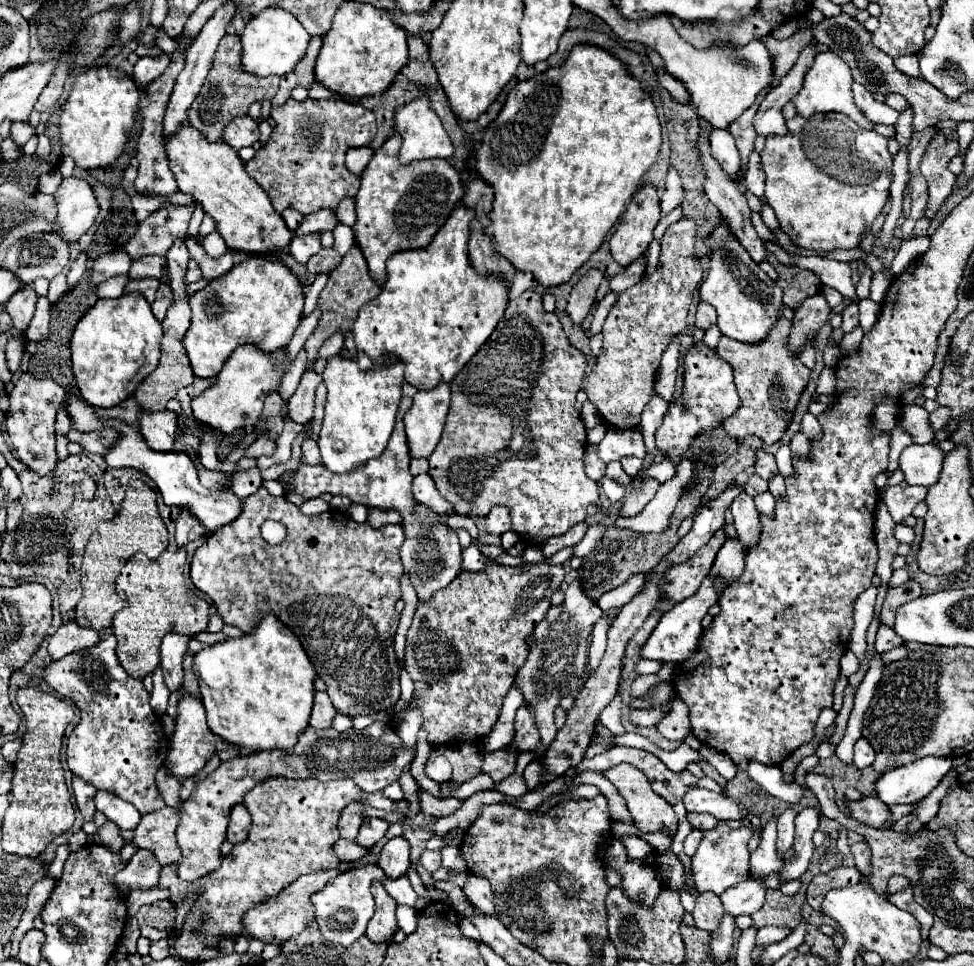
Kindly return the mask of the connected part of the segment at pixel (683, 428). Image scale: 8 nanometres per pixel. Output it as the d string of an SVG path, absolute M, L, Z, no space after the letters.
M695 342L685 358L683 358L683 392L675 400L675 404L669 406L669 410L663 416L663 424L657 428L657 450L669 458L675 464L675 470L679 462L687 456L687 452L693 446L693 440L701 434L709 434L715 428L723 424L725 418L735 414L739 408L739 394L735 390L733 382L733 368L729 362L721 360L715 350L711 350L705 342Z

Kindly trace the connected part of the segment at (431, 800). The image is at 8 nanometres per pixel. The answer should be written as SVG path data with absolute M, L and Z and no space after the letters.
M425 790L423 794L419 794L419 798L421 798L421 812L427 816L449 816L451 812L457 810L457 800L437 800Z

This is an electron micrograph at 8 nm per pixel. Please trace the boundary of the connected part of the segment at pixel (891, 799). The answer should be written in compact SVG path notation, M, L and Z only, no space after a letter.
M921 758L915 760L913 764L899 766L893 772L885 772L877 780L877 798L883 800L885 804L915 804L935 790L935 786L951 770L951 766L953 766L951 758Z

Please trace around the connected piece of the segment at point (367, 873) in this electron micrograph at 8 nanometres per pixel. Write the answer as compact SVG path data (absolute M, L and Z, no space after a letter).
M367 864L333 878L331 882L325 884L325 888L319 894L311 896L311 902L317 908L317 924L325 940L341 944L341 946L351 946L365 934L367 922L371 920L371 914L375 910L375 902L373 902L369 886L373 880L381 880L383 876L385 874L383 870L379 870L379 866Z

